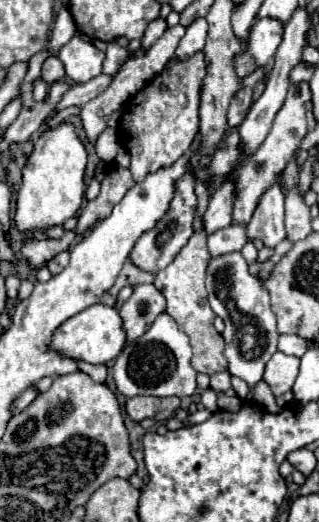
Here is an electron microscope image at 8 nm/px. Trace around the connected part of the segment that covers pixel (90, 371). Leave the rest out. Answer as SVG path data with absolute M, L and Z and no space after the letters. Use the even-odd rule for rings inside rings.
M78 360L76 364L78 364L78 368L82 372L86 372L88 376L92 376L96 382L104 382L106 380L106 366L104 364L88 364L84 360Z

